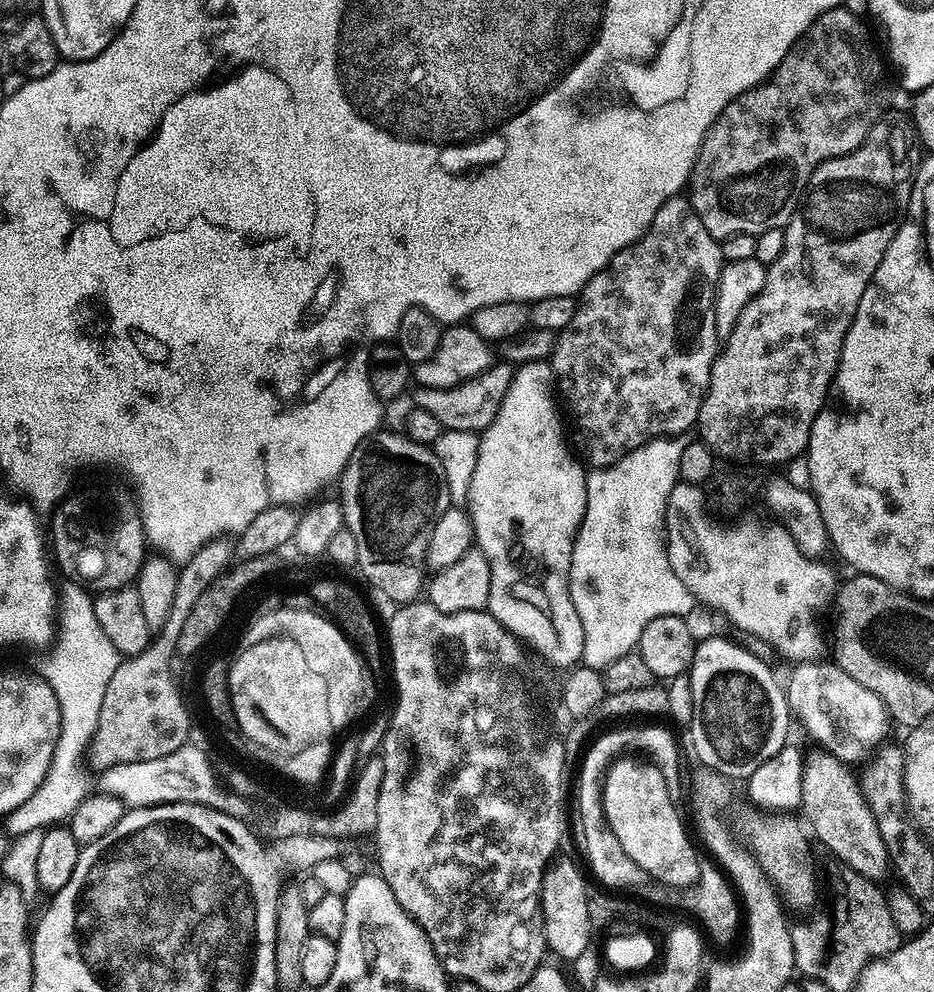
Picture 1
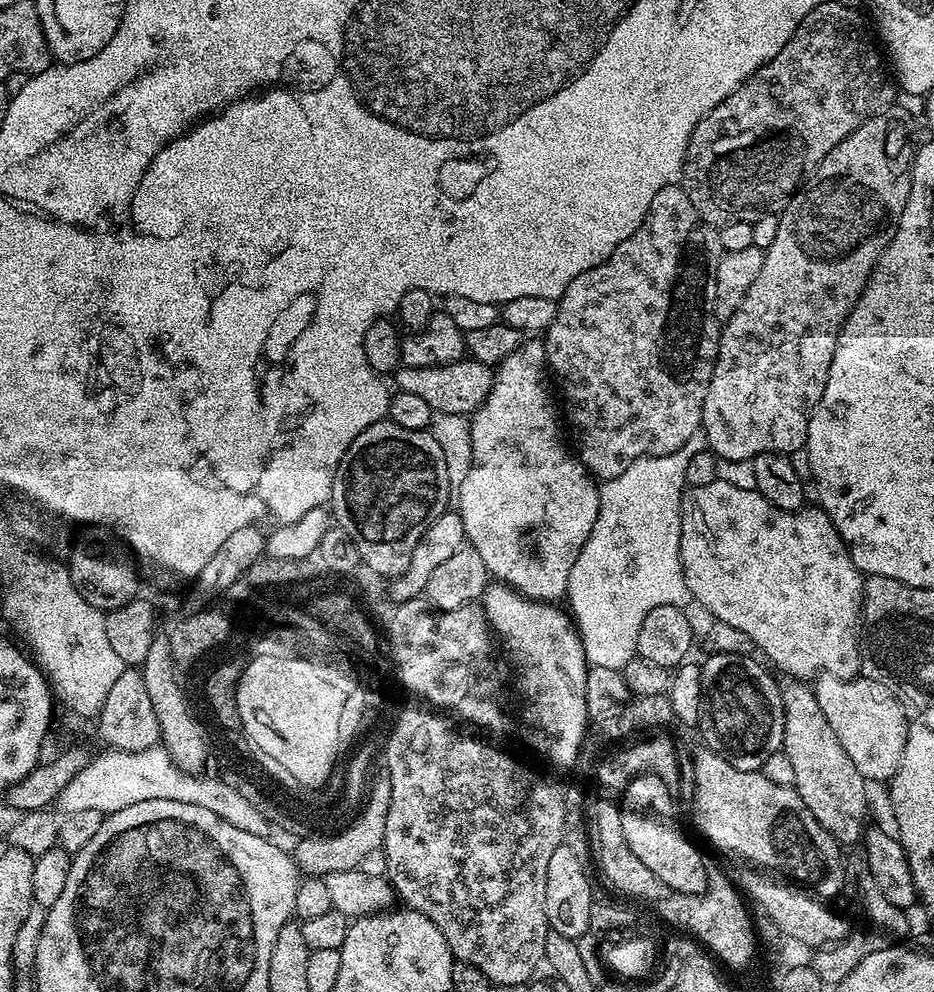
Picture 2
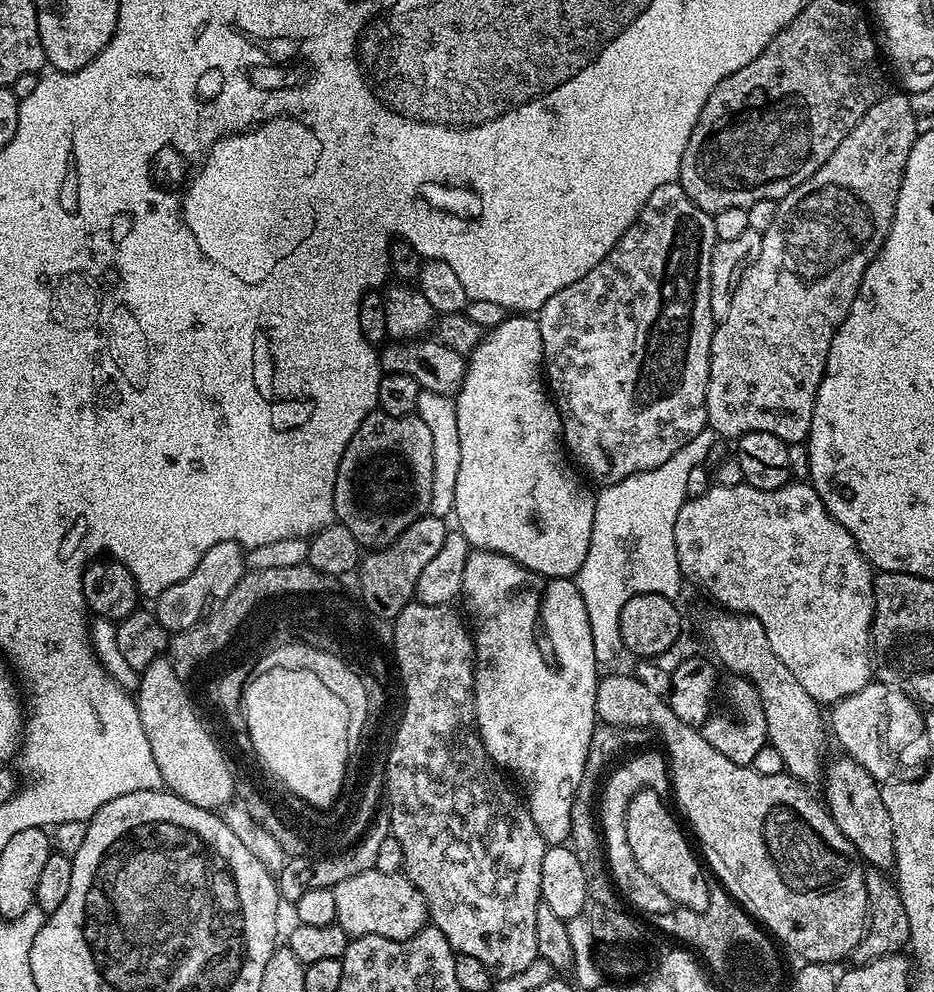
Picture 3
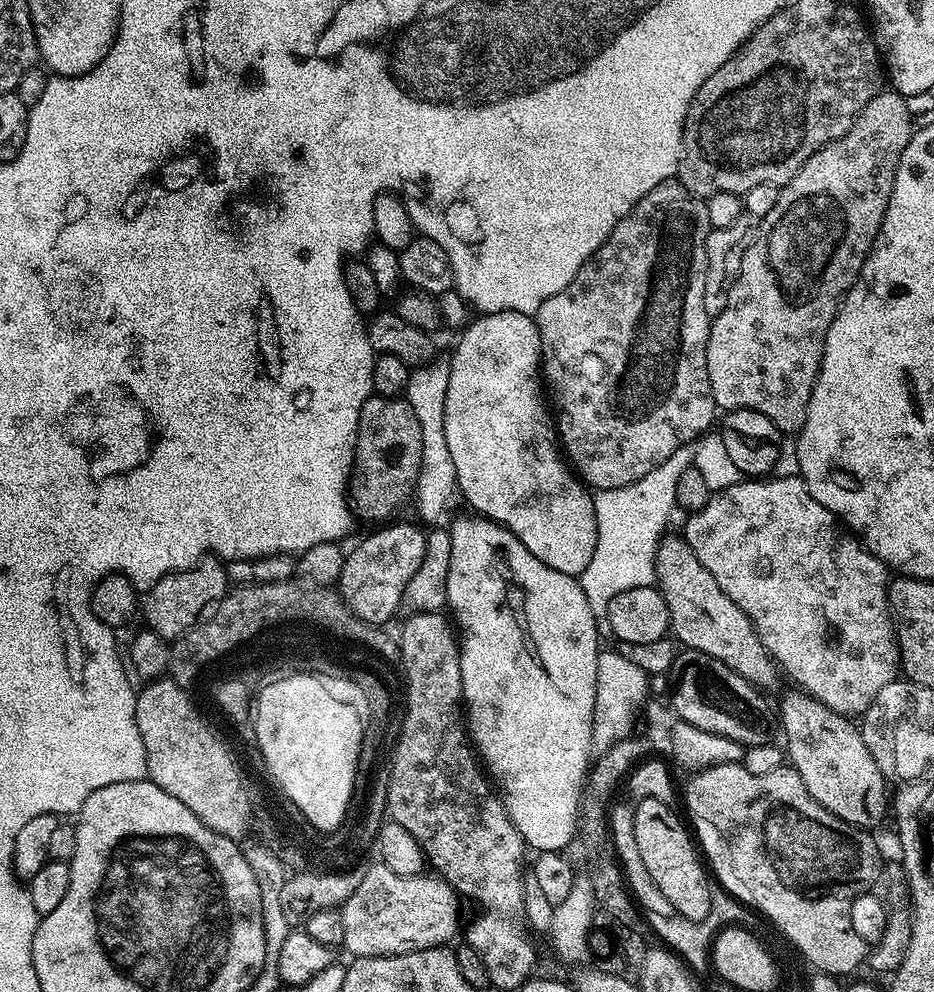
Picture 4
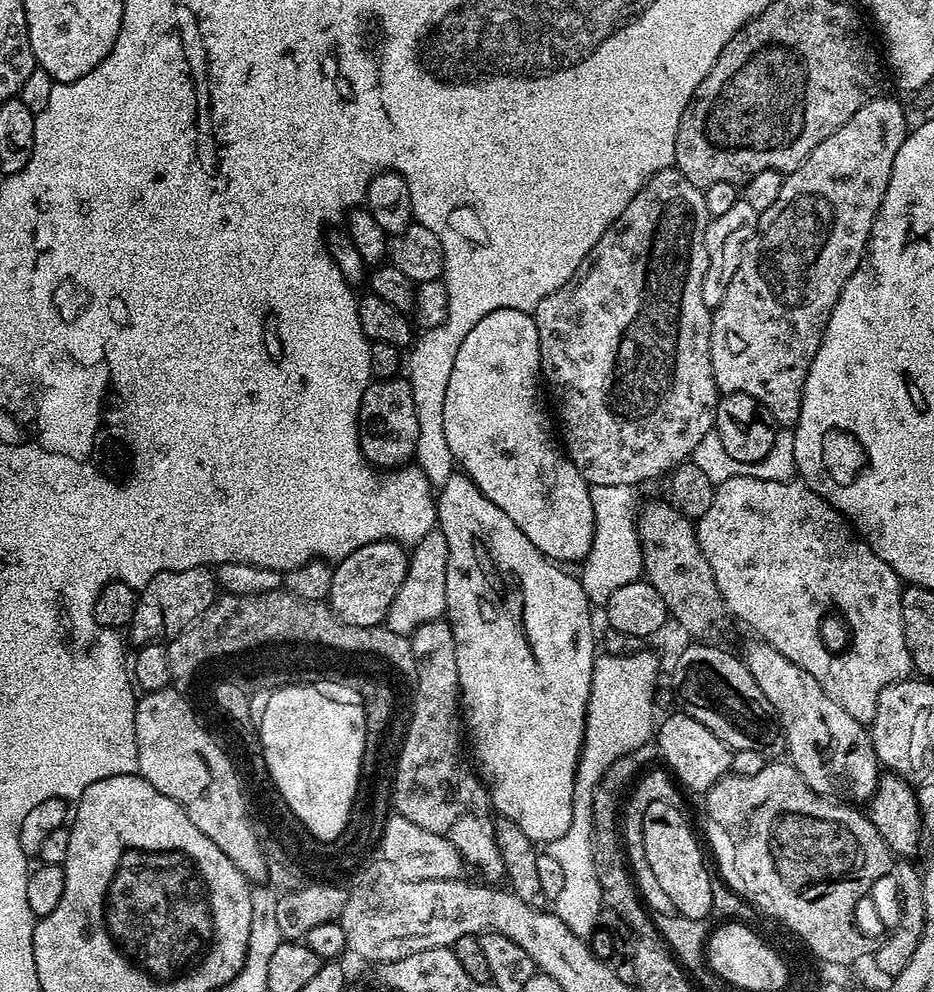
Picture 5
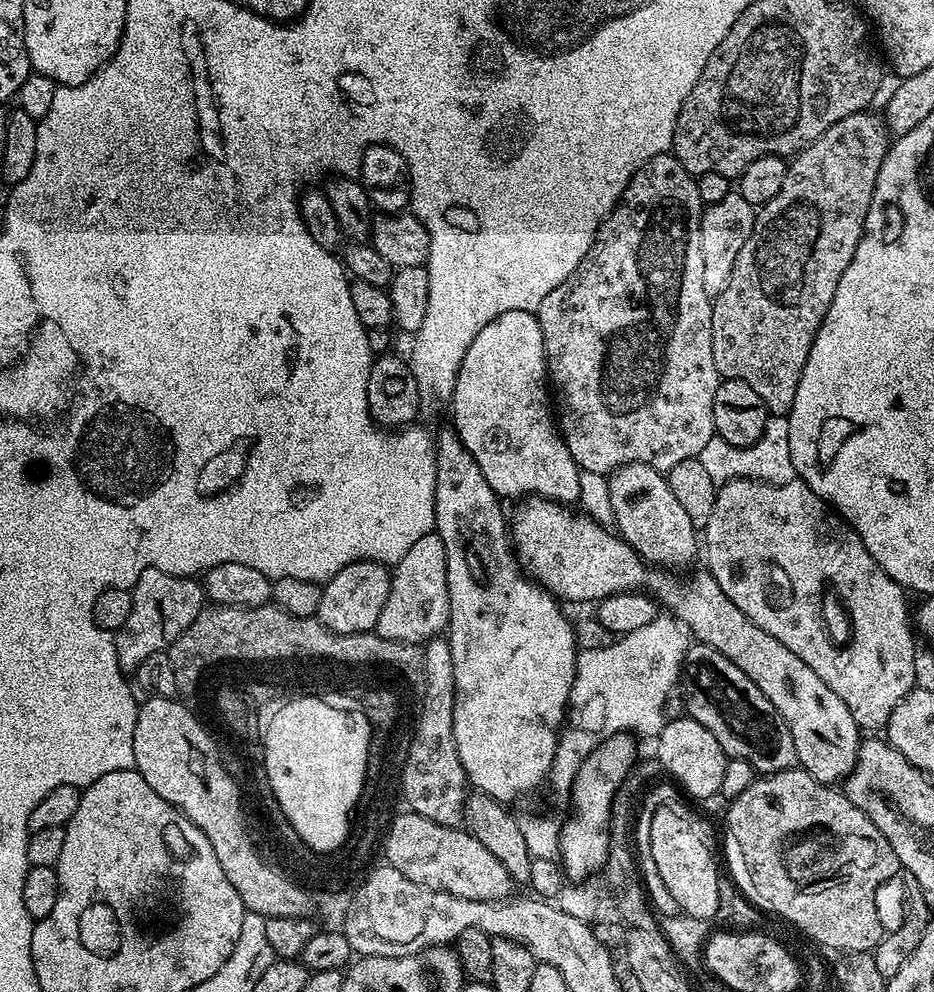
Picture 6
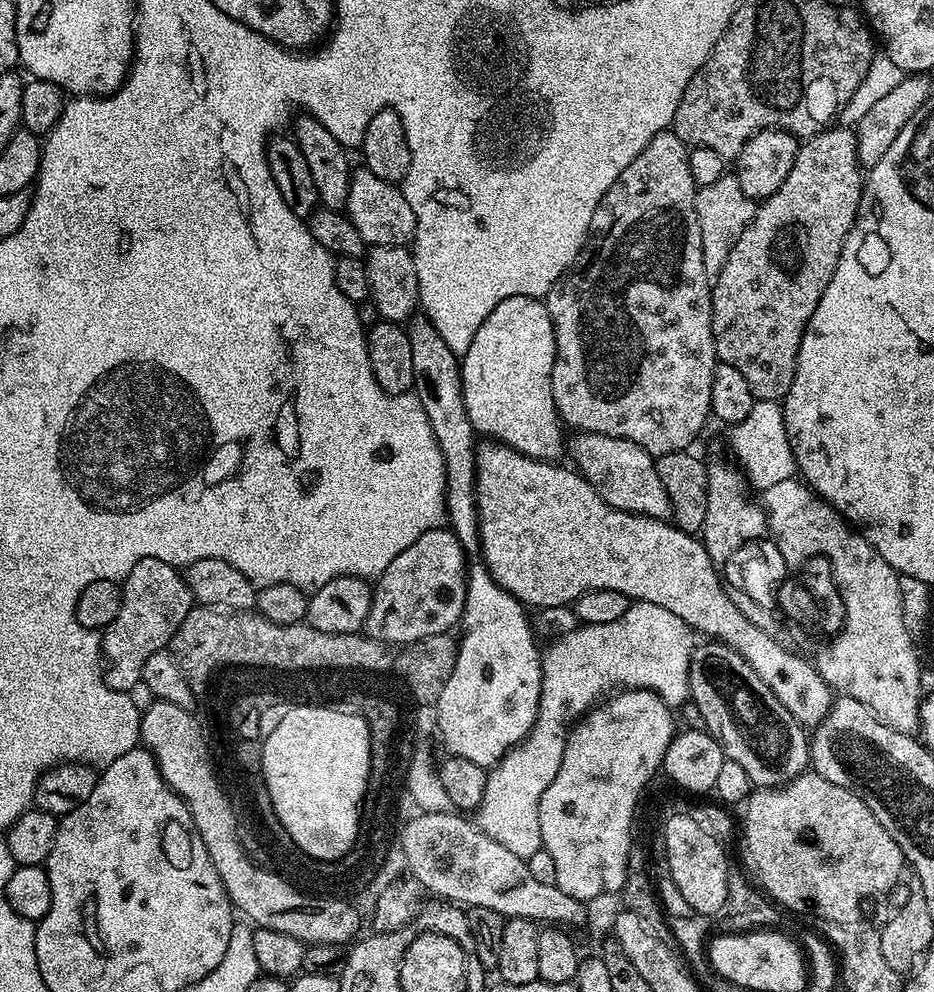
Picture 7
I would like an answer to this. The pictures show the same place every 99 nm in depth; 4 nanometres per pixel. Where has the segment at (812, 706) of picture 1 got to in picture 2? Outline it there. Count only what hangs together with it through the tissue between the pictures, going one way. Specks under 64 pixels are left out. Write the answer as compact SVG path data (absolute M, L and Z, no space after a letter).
M827 674L821 675L815 681L814 691L818 706L822 706L822 714L826 714L826 722L830 722L830 730L838 734L842 750L850 754L850 762L858 766L865 781L891 781L900 765L909 726L909 721L904 720L906 709L897 700L896 695L877 680L867 678L840 680Z

